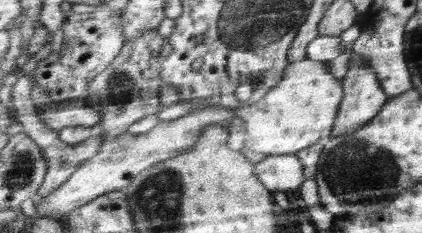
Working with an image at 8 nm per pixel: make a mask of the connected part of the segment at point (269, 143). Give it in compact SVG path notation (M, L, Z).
M308 57L290 64L282 83L255 105L227 107L245 121L246 145L267 156L297 154L315 143L325 143L334 134L346 97L344 83L335 77L329 62Z

